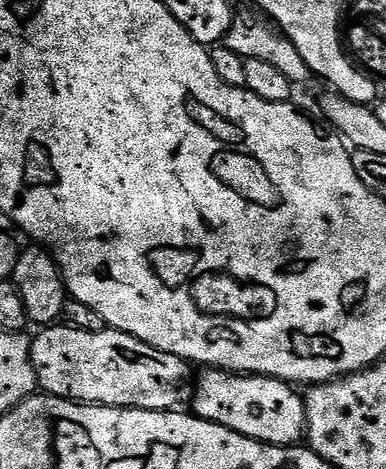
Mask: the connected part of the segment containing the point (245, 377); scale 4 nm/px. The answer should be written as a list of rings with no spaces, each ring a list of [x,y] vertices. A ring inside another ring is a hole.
[[[205,368],[197,378],[197,387],[193,390],[192,413],[197,417],[231,428],[256,442],[265,442],[269,446],[295,446],[306,437],[305,399],[296,394],[294,387],[278,378],[264,378],[262,374],[234,374],[228,370]]]

